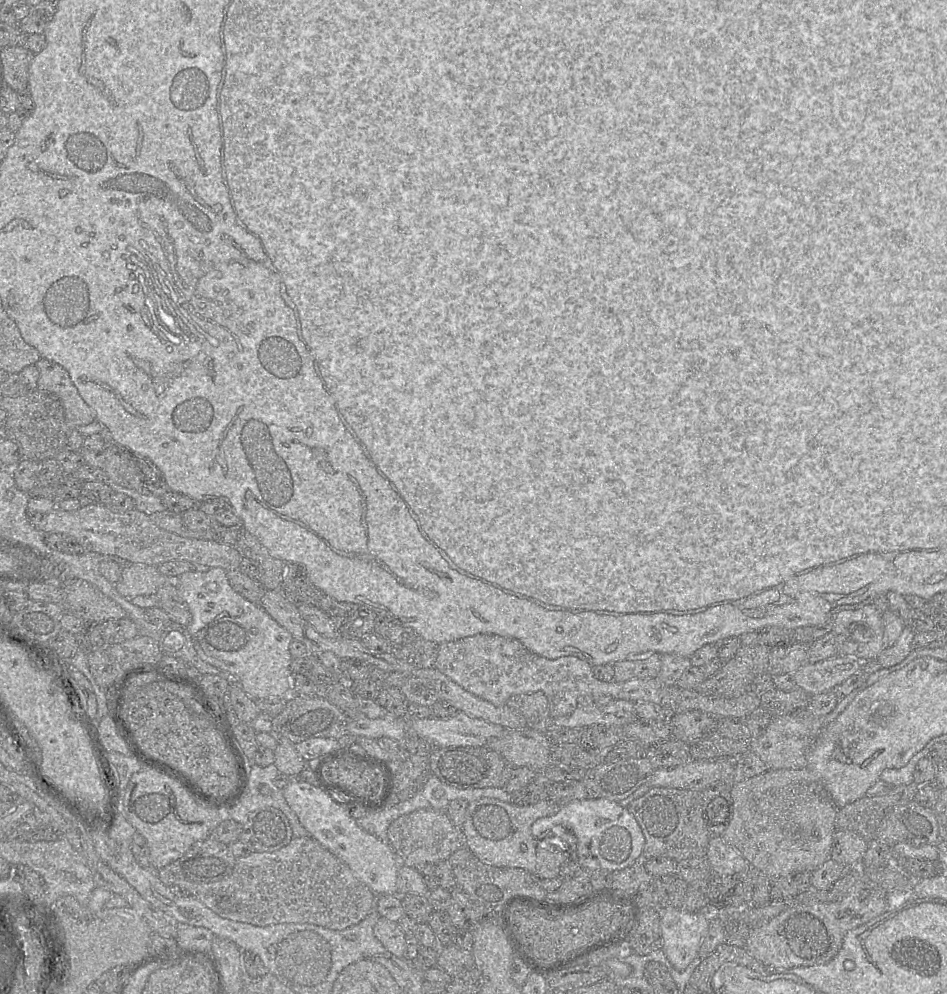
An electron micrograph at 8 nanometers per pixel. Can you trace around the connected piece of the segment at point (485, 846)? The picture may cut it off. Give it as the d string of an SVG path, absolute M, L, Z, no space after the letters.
M480 798L469 802L462 832L466 839L466 847L482 862L509 868L521 868L542 878L559 876L560 865L568 858L566 847L562 850L545 850L547 839L536 839L532 832L532 824L539 818L553 816L561 808L551 799L545 799L532 805L518 806L495 798Z

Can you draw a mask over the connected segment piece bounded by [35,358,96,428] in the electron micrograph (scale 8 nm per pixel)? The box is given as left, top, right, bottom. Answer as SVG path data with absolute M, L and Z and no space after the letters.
M41 358L35 365L39 370L38 389L60 398L69 425L77 428L96 420L96 413L80 396L64 367L45 358Z

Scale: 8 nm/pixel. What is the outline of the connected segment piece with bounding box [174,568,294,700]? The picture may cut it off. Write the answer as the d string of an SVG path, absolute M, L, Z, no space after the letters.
M196 568L183 573L174 582L190 611L188 630L195 650L203 661L225 672L254 700L293 695L293 636L260 604L254 604L237 593L231 587L224 569Z

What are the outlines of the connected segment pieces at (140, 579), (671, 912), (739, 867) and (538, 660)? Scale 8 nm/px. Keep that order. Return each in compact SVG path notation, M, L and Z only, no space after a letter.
M126 564L115 588L121 596L133 599L141 595L156 594L167 582L169 580L156 567Z
M671 907L660 909L662 951L675 969L686 969L697 957L709 922L707 912L691 913Z
M716 835L710 837L706 859L712 872L721 875L742 874L750 867L737 849Z
M485 634L439 644L436 668L465 690L494 705L504 705L516 694L543 692L551 718L571 714L578 707L579 697L585 695L605 695L613 699L662 705L665 687L658 677L625 682L600 681L594 676L592 666L579 658L563 656L548 659L513 638Z

